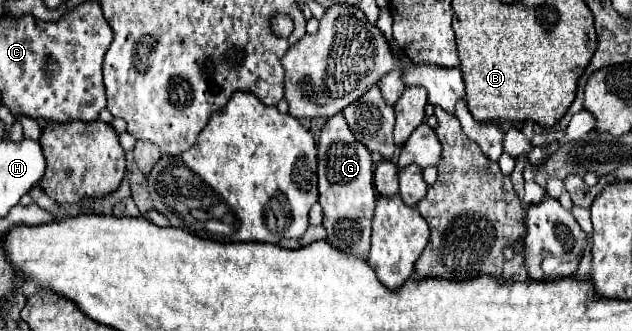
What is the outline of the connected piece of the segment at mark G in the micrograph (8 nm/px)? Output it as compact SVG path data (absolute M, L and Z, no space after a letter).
M343 114L327 120L319 134L317 146L319 160L319 204L323 208L323 228L327 230L327 242L345 250L347 254L357 254L359 258L369 258L369 238L371 238L371 218L377 202L377 192L373 186L373 162L371 152L355 140Z

